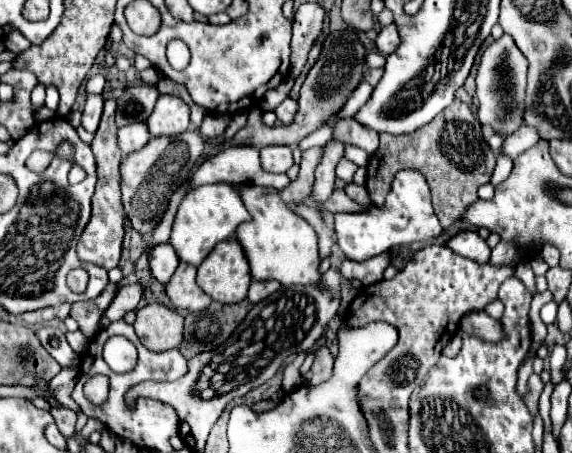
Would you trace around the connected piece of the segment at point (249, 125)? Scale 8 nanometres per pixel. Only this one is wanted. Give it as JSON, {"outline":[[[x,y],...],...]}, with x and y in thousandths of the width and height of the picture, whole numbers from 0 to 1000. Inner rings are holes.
{"outline":[[[615,60],[598,68],[580,68],[566,86],[559,126],[538,157],[535,179],[524,196],[521,263],[514,263],[514,272],[497,280],[469,280],[458,272],[458,241],[441,236],[434,241],[430,276],[399,311],[399,320],[448,320],[451,329],[465,320],[521,320],[535,298],[549,294],[563,276],[573,276],[584,263],[584,254],[601,236],[612,205],[633,179],[636,143],[640,143],[640,108],[626,86],[626,68],[619,68]]]}

